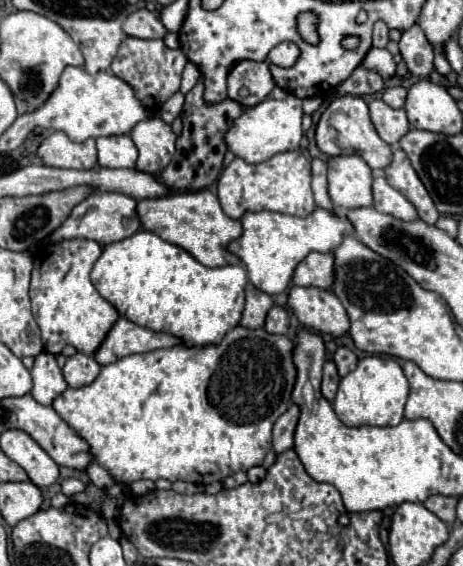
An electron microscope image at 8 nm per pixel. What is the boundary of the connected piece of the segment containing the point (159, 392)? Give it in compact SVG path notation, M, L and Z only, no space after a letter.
M237 325L219 345L175 345L169 349L127 355L115 363L103 365L91 385L79 389L67 387L53 399L51 407L87 441L91 457L107 469L117 485L129 487L139 479L183 479L207 485L263 463L271 449L271 429L291 405L291 391L297 375L291 361L291 349L293 341L289 337Z

